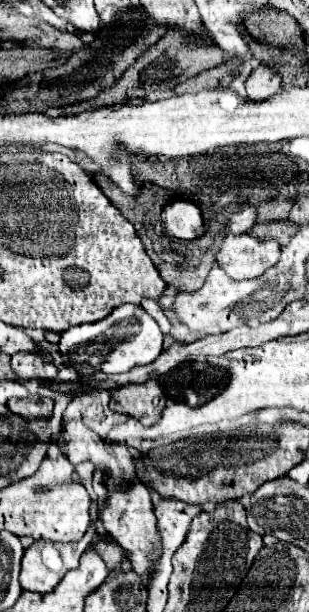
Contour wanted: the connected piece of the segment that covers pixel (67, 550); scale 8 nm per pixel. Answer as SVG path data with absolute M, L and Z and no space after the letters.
M32 542L26 550L21 560L20 570L20 586L22 590L30 590L30 592L52 592L54 586L62 580L62 576L70 570L76 568L76 562L70 560L78 560L80 558L80 542L74 544L50 544L50 542Z

